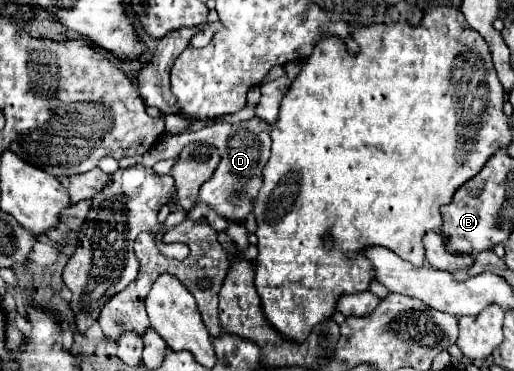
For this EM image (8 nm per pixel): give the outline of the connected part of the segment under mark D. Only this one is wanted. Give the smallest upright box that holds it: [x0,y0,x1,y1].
[196,117,270,221]

